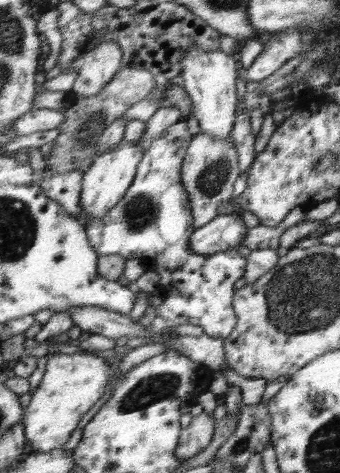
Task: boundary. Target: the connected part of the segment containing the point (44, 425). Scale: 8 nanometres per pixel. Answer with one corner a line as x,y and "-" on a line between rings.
67,348
59,353
50,350
47,357
44,378
32,396
31,403
26,409
26,418
24,420
27,426
27,438
34,448
33,452
37,453
60,449
66,444
66,441
76,432
76,424
80,422
80,418
96,404
96,400
102,398
102,394
106,390
106,382
108,382
108,377
110,377
110,364
107,354
104,353
94,355
94,353
91,354
78,349

